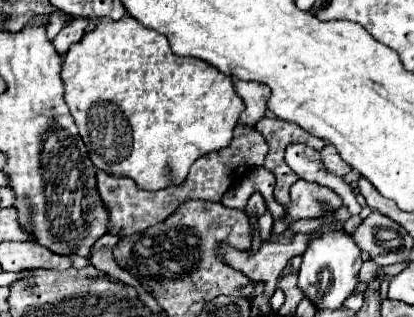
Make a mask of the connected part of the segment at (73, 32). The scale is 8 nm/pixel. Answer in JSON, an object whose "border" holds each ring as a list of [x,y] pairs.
{"border":[[[73,16],[73,18],[61,28],[61,32],[59,32],[59,34],[55,36],[55,40],[53,40],[53,46],[57,48],[57,52],[59,52],[59,54],[65,54],[71,44],[79,42],[79,40],[83,38],[85,28],[87,28],[89,24],[91,24],[89,18],[85,18],[85,16],[75,18],[75,16]]]}

